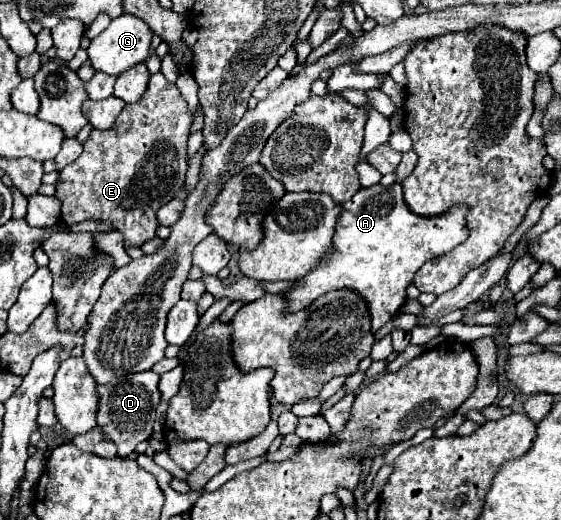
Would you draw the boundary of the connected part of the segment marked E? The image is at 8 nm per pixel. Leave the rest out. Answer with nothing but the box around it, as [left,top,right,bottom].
[55,73,193,247]

